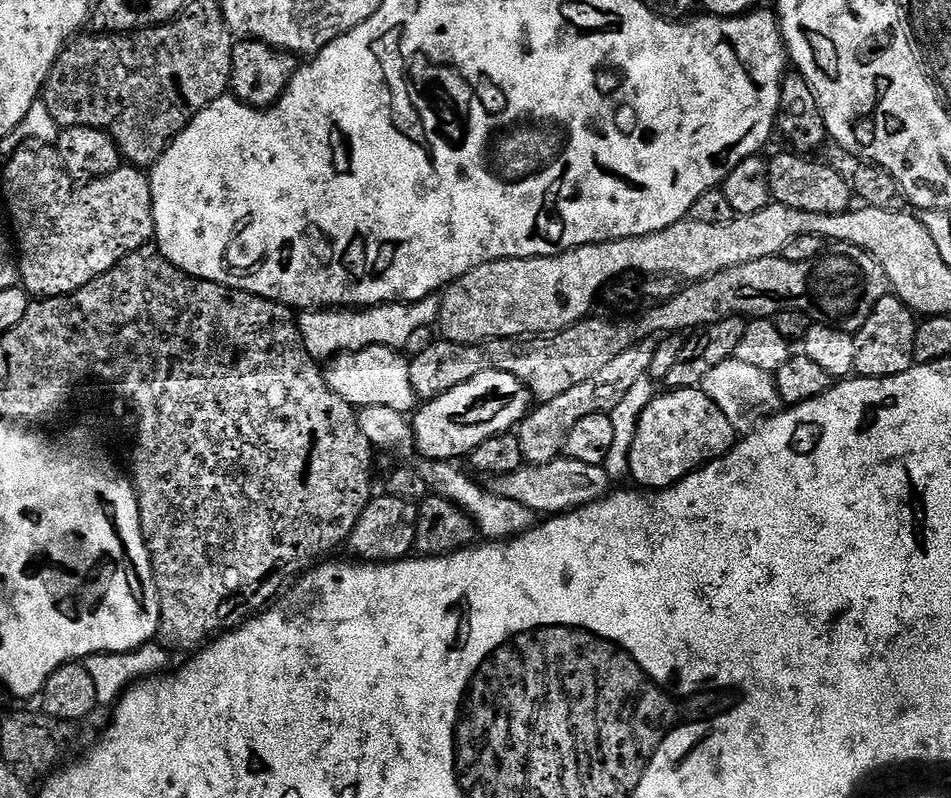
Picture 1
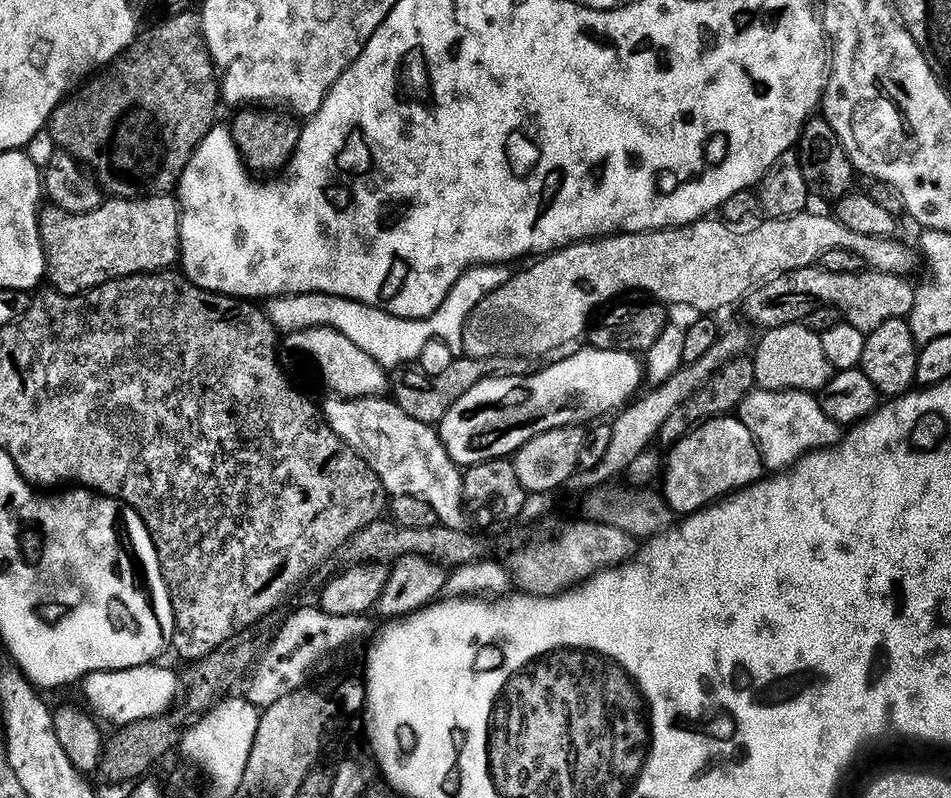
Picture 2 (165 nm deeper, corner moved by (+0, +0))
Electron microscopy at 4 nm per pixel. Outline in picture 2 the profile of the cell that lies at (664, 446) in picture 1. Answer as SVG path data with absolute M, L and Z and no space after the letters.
M732 414L713 416L695 425L667 451L668 462L666 458L662 468L662 495L668 507L680 518L701 512L709 504L717 503L742 488L749 488L766 476L762 454L754 436Z

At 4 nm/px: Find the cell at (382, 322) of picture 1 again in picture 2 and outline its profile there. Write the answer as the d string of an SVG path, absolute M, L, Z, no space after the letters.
M500 266L468 269L462 278L458 278L446 302L442 302L440 309L429 320L403 320L377 308L326 294L278 296L267 301L266 311L277 333L291 334L311 328L338 330L338 334L350 338L350 342L354 342L358 350L366 350L366 354L370 354L370 358L374 358L374 362L378 362L384 369L399 370L416 362L423 346L431 340L440 340L448 344L452 353L463 353L464 324L468 321L474 306L478 306L478 302L482 302L484 296L490 295L497 286L504 283L506 279L504 271L505 269Z

